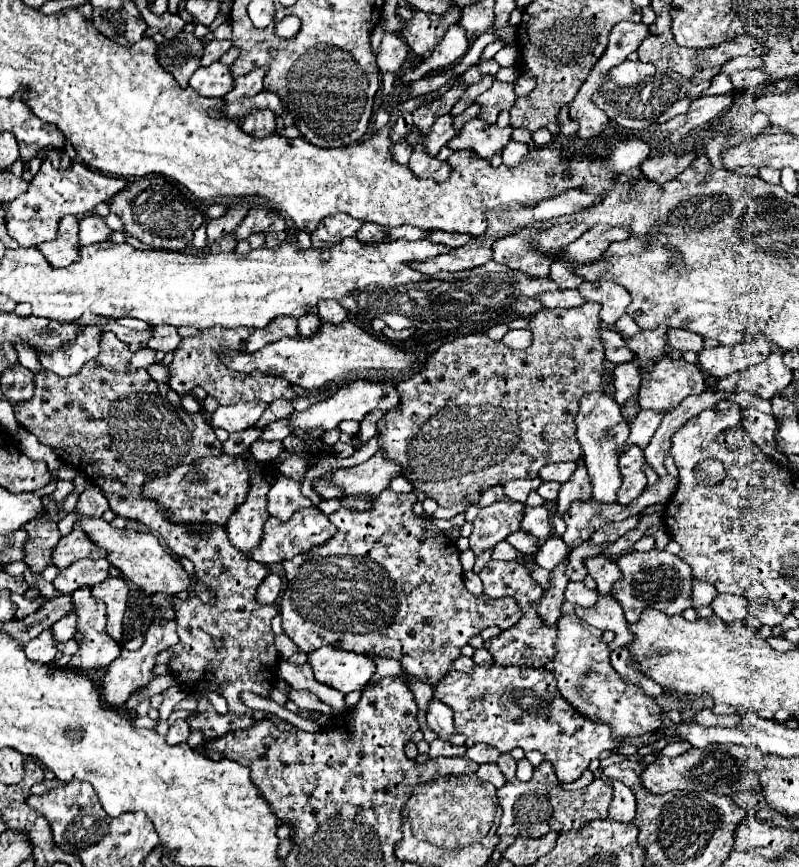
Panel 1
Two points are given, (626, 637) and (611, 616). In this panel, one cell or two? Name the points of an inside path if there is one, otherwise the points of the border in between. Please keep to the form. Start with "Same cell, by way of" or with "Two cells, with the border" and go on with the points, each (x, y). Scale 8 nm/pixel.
Same cell, by way of (619, 626)

